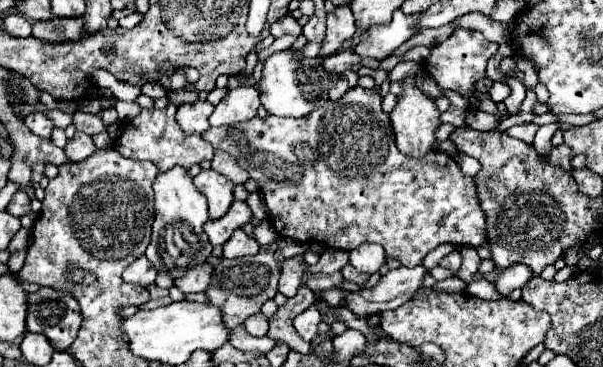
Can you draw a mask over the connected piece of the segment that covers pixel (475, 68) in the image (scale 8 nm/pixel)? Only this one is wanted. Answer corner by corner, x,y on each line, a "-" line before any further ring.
458,28
448,40
444,40
442,44
432,48
430,56
424,60
424,70
434,78
434,82
440,88
455,91
466,98
471,104
474,104
478,101
474,97
476,92
475,82
481,77
486,76
488,58
494,56
496,50
498,50
498,44
488,42
480,32

